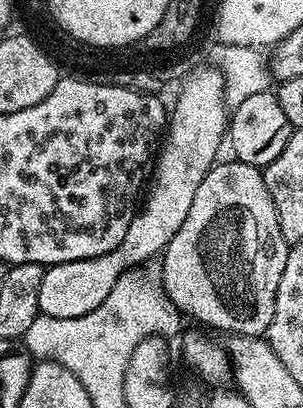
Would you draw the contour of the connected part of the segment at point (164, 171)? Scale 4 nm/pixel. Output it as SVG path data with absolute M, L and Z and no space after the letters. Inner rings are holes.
M214 66L194 67L181 84L175 110L168 113L167 131L155 156L151 183L131 226L127 226L127 234L123 234L123 242L102 256L48 265L43 274L43 282L39 282L40 315L79 318L79 314L91 314L91 310L95 310L95 306L99 306L99 302L111 294L111 286L119 282L124 272L134 269L137 266L135 264L141 264L152 256L160 257L171 238L179 234L179 226L183 226L183 221L191 210L191 201L195 199L195 190L199 190L199 182L203 182L214 164L218 163L217 151L223 148L226 136L224 76Z

